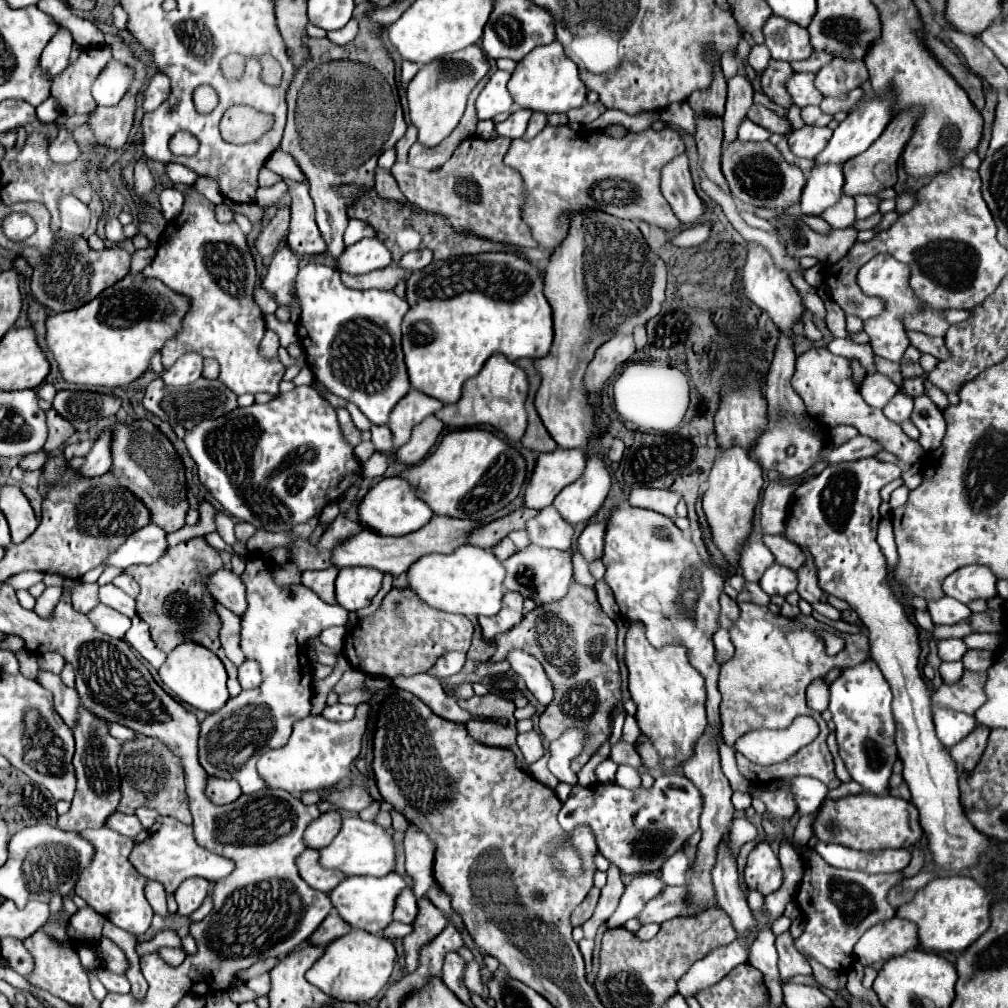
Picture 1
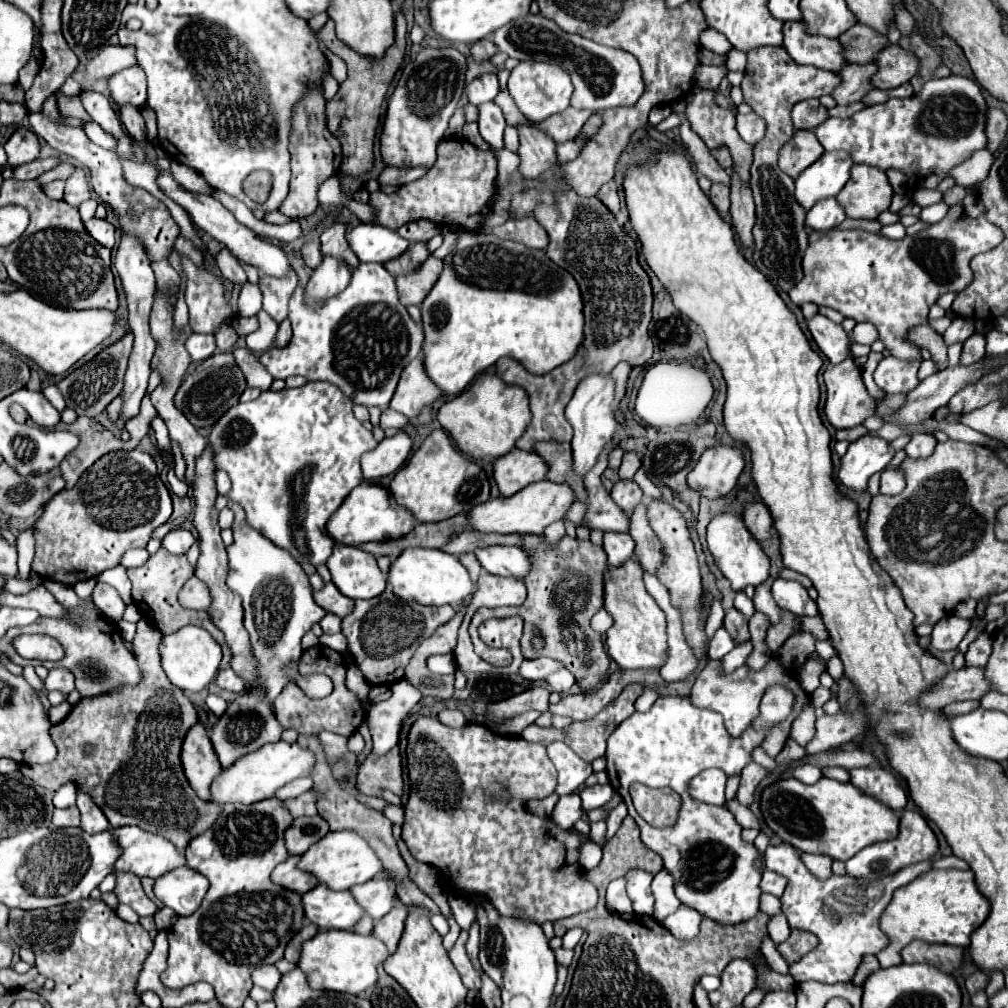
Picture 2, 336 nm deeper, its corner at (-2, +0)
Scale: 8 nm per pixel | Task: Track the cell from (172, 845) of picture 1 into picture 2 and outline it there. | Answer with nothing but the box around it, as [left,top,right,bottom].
[116,827,186,877]

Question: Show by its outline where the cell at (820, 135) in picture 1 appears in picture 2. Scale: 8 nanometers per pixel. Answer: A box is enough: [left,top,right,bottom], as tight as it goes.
[814,75,986,189]

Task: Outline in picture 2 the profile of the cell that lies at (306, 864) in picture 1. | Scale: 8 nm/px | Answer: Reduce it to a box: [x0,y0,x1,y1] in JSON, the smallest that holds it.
[272,855,318,893]

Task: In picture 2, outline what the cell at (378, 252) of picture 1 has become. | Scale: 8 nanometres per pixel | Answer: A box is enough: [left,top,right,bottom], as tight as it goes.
[306,257,352,305]

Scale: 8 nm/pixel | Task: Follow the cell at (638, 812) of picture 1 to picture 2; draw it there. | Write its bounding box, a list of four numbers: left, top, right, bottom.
[688,769,726,805]

